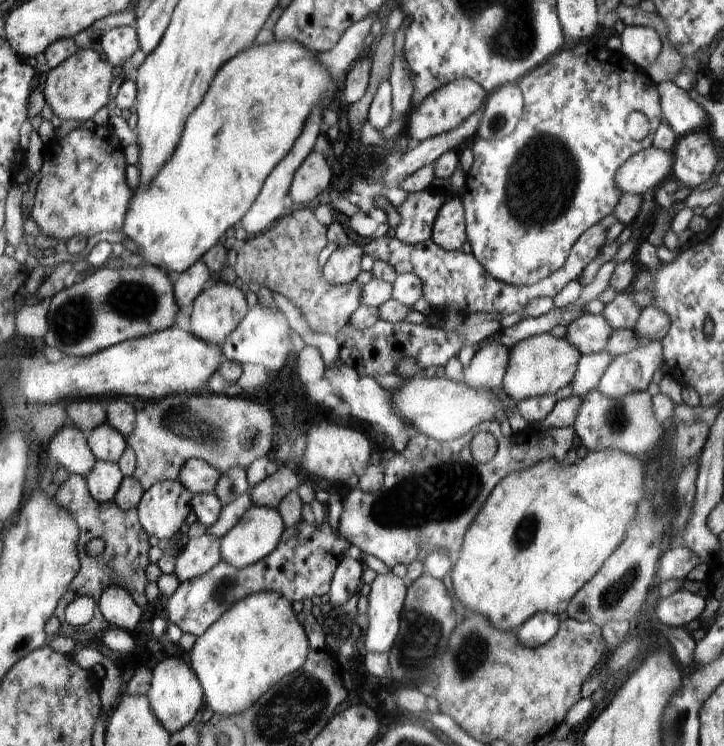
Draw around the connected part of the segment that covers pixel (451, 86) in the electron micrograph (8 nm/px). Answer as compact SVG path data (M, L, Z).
M462 77L449 82L442 88L436 89L422 104L412 108L403 132L406 136L419 140L420 143L427 138L450 133L486 104L487 95L488 92L484 87L471 78Z

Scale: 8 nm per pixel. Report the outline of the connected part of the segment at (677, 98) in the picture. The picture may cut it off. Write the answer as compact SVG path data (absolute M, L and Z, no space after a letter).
M665 80L660 81L659 94L662 96L663 120L678 138L702 128L706 111L688 95L688 91Z

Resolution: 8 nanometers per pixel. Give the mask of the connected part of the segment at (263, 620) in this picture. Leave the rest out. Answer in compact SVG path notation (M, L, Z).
M260 591L252 594L252 598L236 601L224 613L224 618L220 618L220 622L208 630L208 634L197 637L193 649L186 656L192 661L192 668L203 683L206 708L212 709L215 717L227 719L230 715L246 712L268 688L272 688L290 672L302 669L308 653L308 638L296 620L296 614L292 612L290 601L279 592Z

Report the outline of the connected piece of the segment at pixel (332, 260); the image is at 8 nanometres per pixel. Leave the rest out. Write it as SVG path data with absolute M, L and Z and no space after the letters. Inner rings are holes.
M356 243L333 246L325 256L324 278L333 285L353 283L362 271L360 260L364 254L363 248Z

